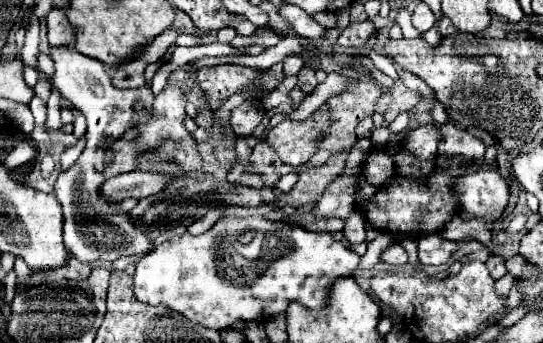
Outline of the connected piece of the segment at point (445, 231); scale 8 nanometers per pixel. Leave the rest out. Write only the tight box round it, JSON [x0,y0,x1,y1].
[439,215,491,245]

